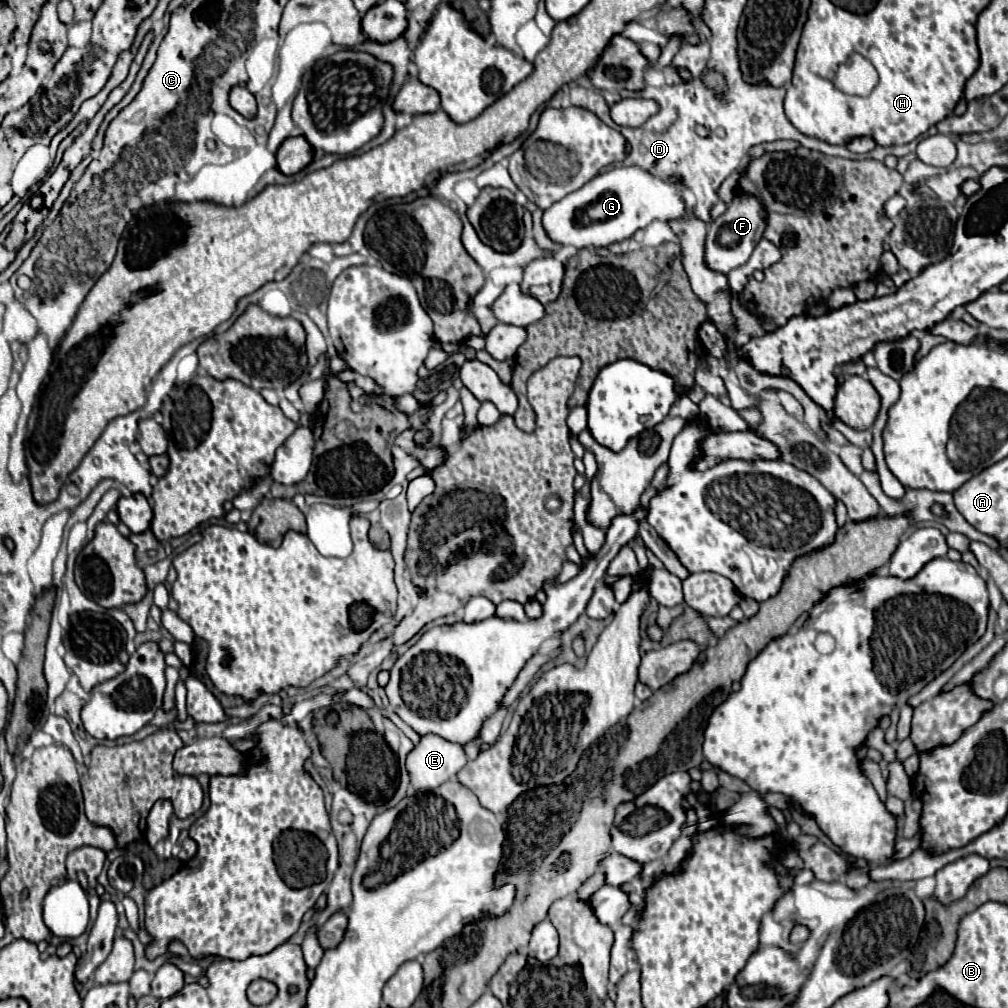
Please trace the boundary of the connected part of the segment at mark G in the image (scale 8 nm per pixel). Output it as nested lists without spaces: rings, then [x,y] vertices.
[[[615,167],[599,173],[579,191],[553,203],[543,213],[543,227],[547,235],[561,245],[607,247],[611,243],[629,239],[635,231],[645,229],[653,221],[669,223],[687,217],[687,205],[679,191],[681,179],[655,177],[641,167]]]

